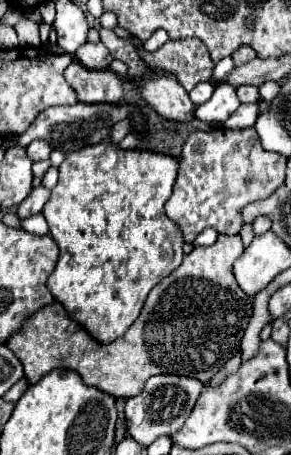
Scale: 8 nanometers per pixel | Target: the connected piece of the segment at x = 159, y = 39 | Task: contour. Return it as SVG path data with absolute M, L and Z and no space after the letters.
M158 29L146 43L144 43L144 49L146 51L156 51L156 49L160 49L164 43L168 41L168 35L166 35L166 31L162 31L162 29Z

